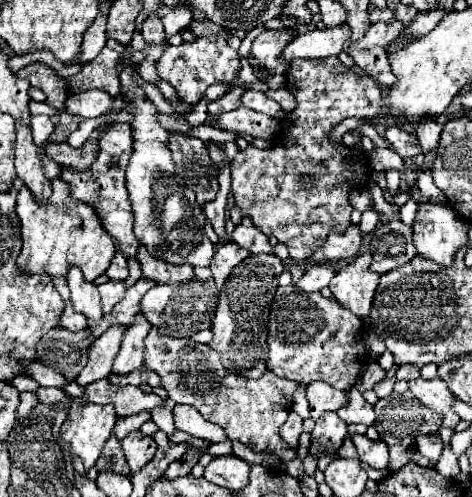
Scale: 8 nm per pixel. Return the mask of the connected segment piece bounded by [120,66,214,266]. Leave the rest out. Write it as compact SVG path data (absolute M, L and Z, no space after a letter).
M126 66L120 74L120 92L134 100L134 154L126 168L126 188L130 194L134 210L134 236L146 250L158 260L170 264L190 264L190 266L210 266L214 256L214 244L204 232L204 210L196 202L196 194L176 176L176 168L166 150L168 130L156 122L156 106L146 100L144 92L132 82L132 66Z

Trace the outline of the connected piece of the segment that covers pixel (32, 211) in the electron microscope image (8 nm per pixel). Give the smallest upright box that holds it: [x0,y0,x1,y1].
[16,178,116,282]

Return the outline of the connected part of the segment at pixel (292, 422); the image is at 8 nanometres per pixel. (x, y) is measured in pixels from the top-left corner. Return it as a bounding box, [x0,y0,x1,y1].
[280,412,302,448]

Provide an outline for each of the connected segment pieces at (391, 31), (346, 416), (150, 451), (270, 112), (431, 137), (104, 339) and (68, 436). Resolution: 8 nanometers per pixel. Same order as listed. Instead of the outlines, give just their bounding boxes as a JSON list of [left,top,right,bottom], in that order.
[[354,20,402,49],[338,388,376,426],[120,432,158,476],[242,90,286,118],[416,120,442,154],[76,326,124,386],[60,400,116,466]]

